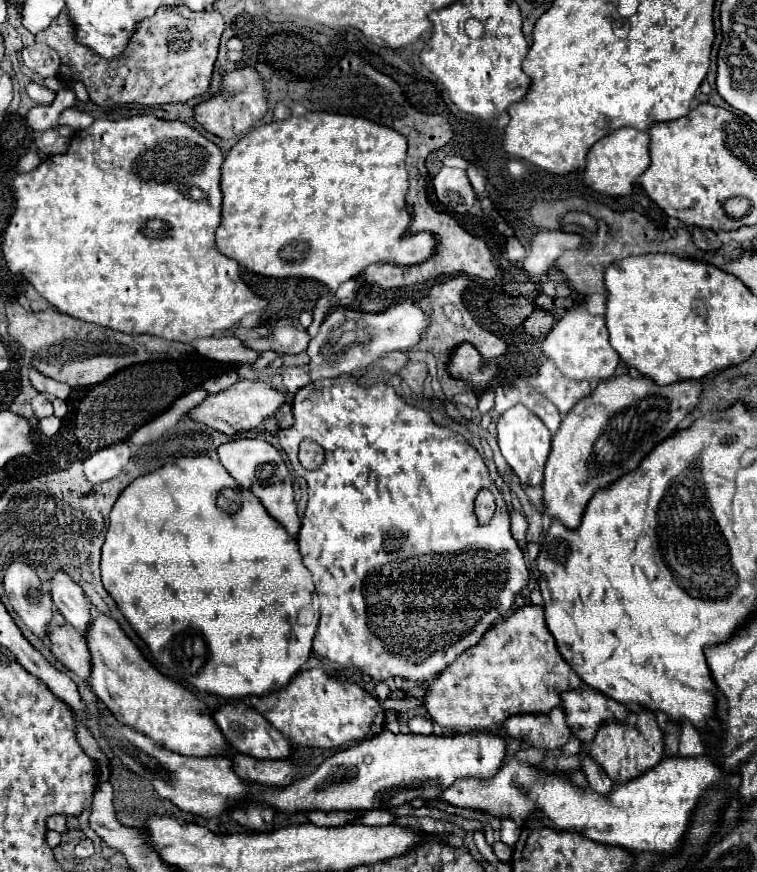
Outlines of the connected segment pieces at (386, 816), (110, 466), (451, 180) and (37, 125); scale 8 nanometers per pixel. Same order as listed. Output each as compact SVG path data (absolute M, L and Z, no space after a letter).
M365 811L365 815L361 815L361 819L357 819L357 823L363 825L391 825L395 821L395 815L389 811Z
M115 443L101 451L95 451L83 463L85 477L91 483L109 481L125 469L125 465L129 463L129 455L131 455L131 451L129 451L127 443Z
M443 167L433 179L433 187L437 199L455 213L467 213L475 203L473 187L463 169Z
M56 98L51 105L35 105L27 113L27 125L33 131L47 131L51 127L57 127L59 113L67 108L67 103L62 98Z

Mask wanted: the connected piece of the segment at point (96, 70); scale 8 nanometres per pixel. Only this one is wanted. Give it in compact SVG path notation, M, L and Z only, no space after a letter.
M159 7L153 17L137 23L123 55L109 61L93 53L87 45L75 41L73 23L69 21L69 13L63 9L45 31L35 35L35 39L59 53L61 67L57 77L65 85L81 81L95 105L165 105L185 103L209 89L223 31L225 21L219 11Z

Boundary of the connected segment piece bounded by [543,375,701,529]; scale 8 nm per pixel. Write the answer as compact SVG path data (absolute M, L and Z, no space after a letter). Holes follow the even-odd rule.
M619 375L611 377L607 381L601 381L585 399L581 399L561 421L561 427L553 435L553 449L547 459L545 467L545 479L543 479L543 505L551 519L559 519L565 527L577 529L581 525L581 517L585 513L585 507L589 499L609 485L613 485L617 479L621 479L625 473L635 471L643 457L661 441L665 441L669 435L677 431L677 425L691 413L691 409L697 405L701 395L701 383L699 381L677 381L667 387L657 387L645 377L629 377ZM647 387L655 387L655 393L665 399L647 399Z

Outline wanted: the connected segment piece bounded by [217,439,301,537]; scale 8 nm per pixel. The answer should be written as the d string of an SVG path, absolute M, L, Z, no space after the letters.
M263 439L229 441L229 443L223 443L217 447L217 457L223 463L223 467L237 479L237 483L241 487L251 489L251 493L255 493L255 497L259 497L259 501L269 511L269 515L273 515L273 519L277 519L289 531L289 535L295 537L299 533L301 519L297 515L297 505L293 499L293 485L289 479L289 471L287 471L287 465L285 465L281 453L271 443L267 443Z

